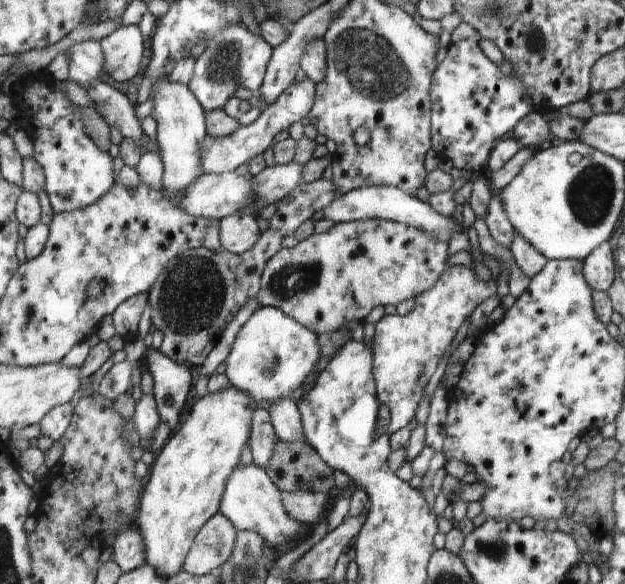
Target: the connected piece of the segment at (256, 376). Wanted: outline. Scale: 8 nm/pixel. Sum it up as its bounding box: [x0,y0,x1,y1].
[225,306,319,402]

